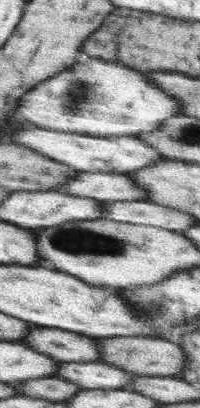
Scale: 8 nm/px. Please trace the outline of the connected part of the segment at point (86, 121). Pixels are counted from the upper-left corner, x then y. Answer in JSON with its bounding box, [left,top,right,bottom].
[16,60,184,137]

